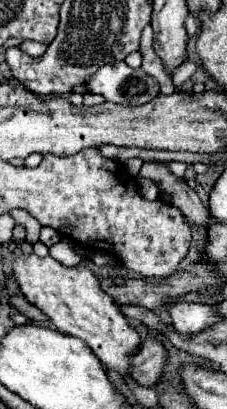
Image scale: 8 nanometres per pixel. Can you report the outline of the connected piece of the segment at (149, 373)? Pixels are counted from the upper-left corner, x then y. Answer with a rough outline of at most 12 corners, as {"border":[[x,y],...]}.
{"border":[[148,336],[132,362],[134,380],[152,388],[162,376],[168,350]]}

